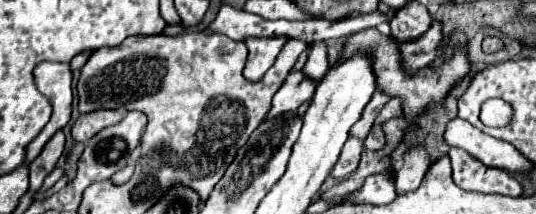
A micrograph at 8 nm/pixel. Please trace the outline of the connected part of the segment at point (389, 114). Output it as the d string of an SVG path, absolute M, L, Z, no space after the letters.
M393 98L393 100L389 100L389 102L383 106L383 110L381 110L379 116L377 116L377 122L387 122L387 118L405 118L405 114L403 114L403 104L401 104L399 98Z

